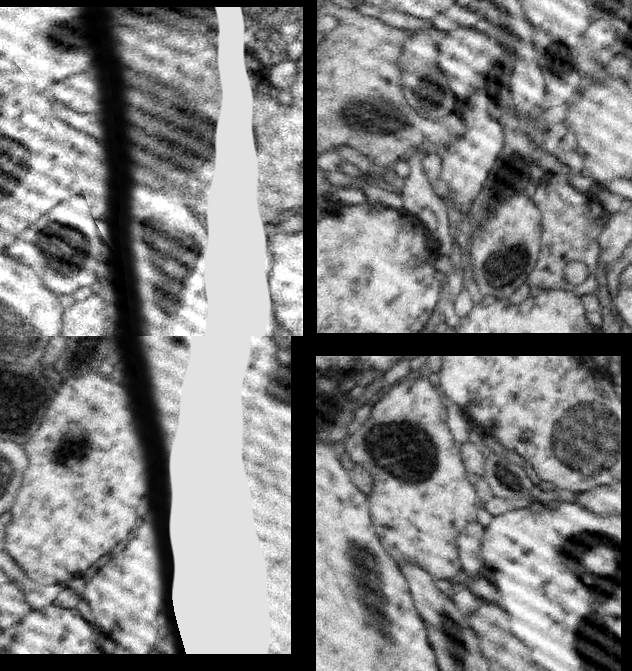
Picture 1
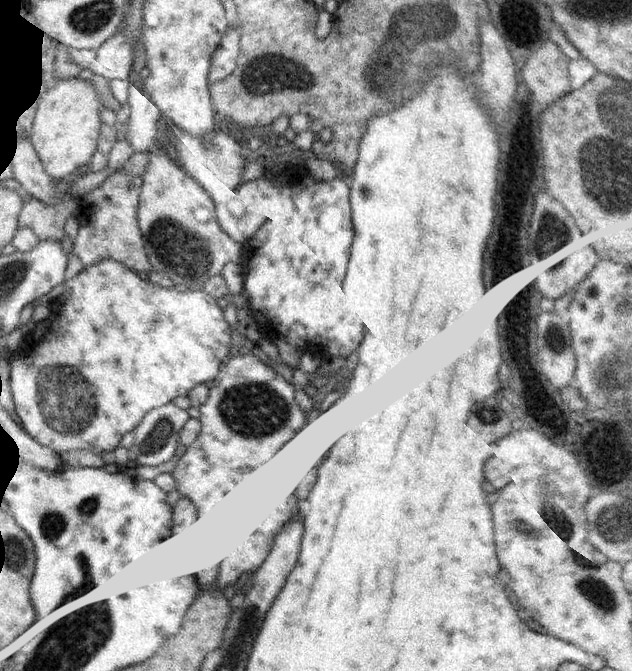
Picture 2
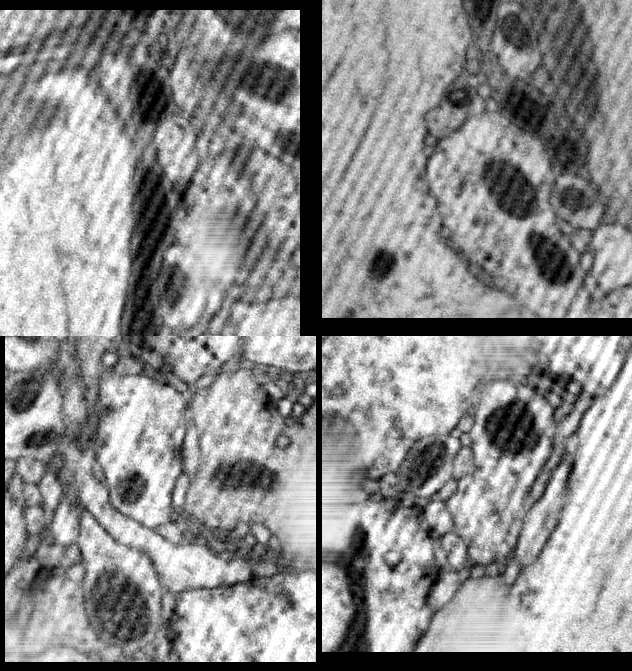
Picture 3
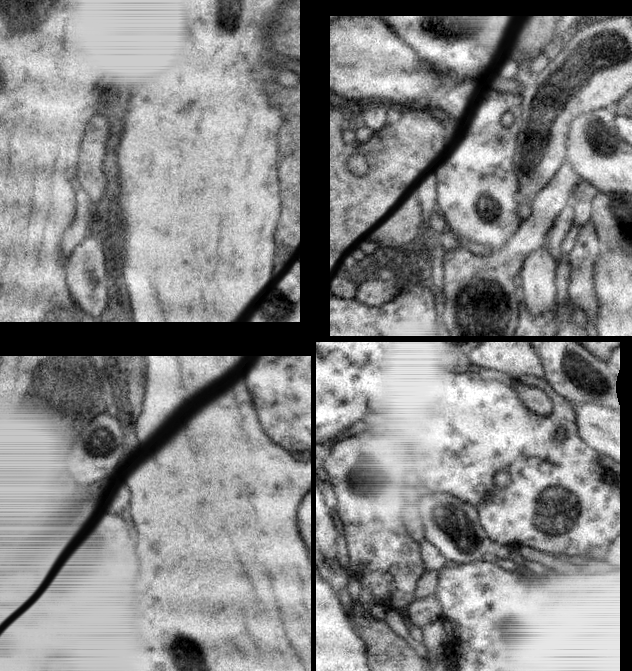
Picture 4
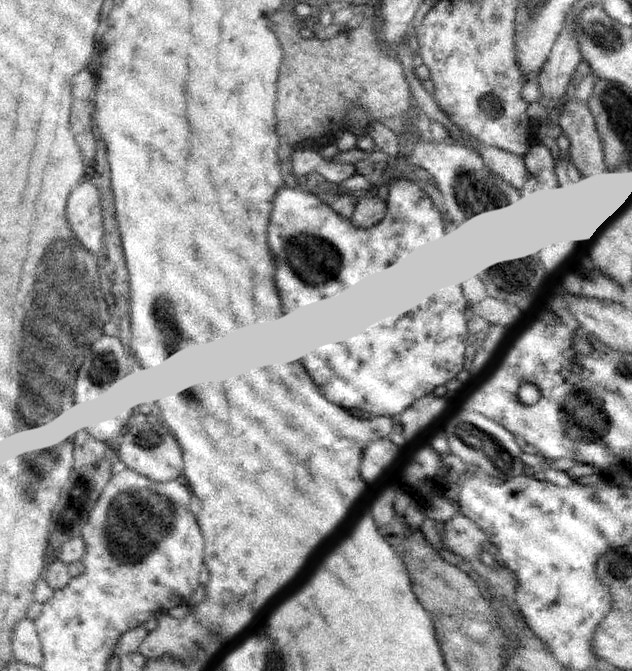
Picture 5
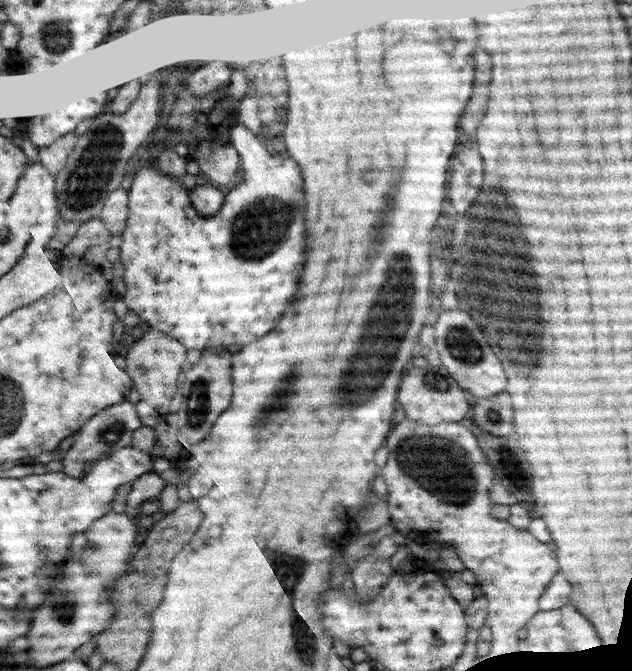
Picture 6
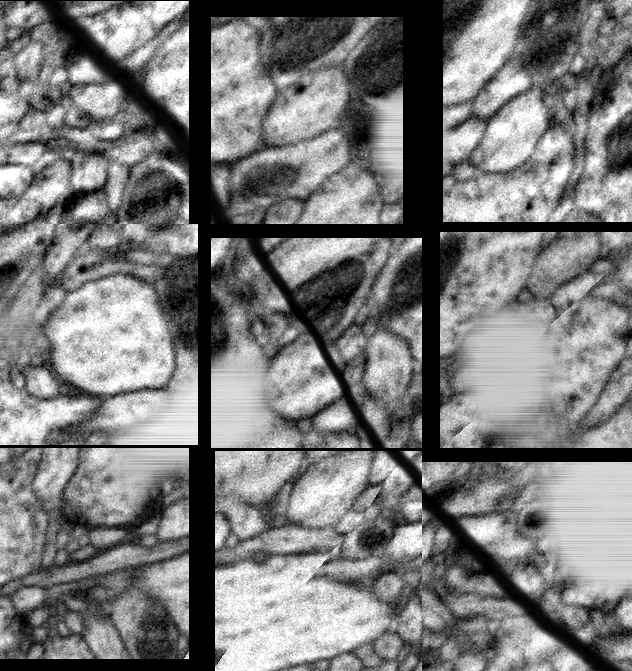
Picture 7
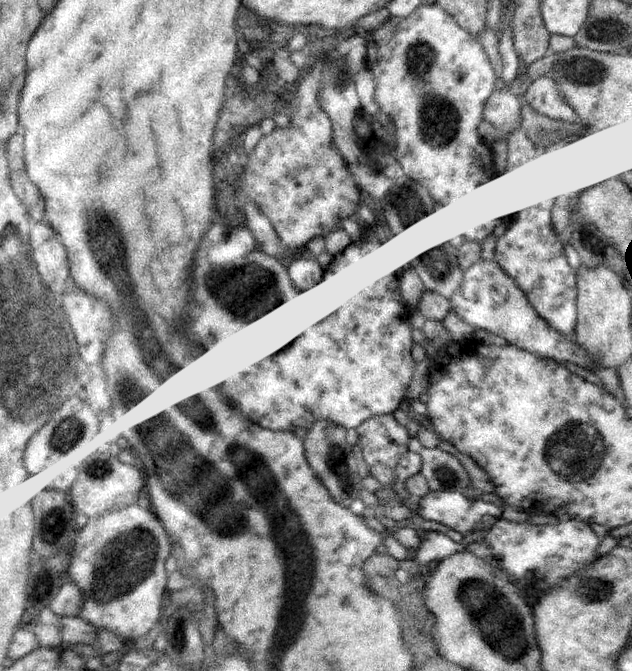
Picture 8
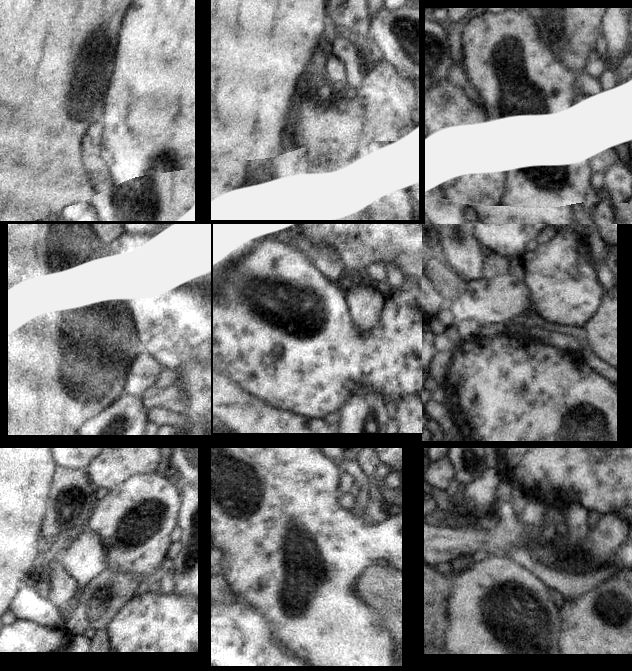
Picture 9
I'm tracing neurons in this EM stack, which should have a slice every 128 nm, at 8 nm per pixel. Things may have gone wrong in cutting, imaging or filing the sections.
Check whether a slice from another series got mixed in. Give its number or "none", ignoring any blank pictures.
7

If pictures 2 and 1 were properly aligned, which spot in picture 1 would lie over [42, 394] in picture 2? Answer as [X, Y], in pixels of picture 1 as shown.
[608, 434]

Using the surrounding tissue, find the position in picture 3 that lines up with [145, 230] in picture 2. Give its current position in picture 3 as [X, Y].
[82, 612]

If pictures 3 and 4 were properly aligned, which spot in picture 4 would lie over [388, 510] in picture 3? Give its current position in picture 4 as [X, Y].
[494, 580]

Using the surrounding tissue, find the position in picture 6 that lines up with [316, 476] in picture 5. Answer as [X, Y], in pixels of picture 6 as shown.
[268, 413]

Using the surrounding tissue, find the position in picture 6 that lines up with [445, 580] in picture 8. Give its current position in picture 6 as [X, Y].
[127, 538]

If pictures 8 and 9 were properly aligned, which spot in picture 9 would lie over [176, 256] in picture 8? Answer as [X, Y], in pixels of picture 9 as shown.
[244, 272]

